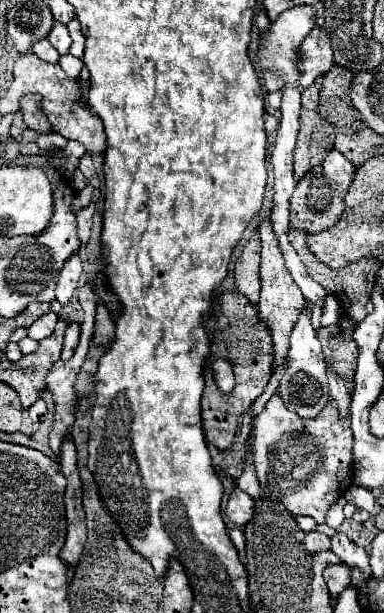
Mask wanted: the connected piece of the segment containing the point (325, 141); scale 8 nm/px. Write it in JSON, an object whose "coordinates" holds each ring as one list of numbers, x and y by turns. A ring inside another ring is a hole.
{"coordinates":[[313,83,303,91,303,107,299,117,299,135,293,153,293,171,295,181,301,181,315,165,323,163,327,153,333,149,335,131,333,127,321,117,317,109,319,99,319,83]]}

